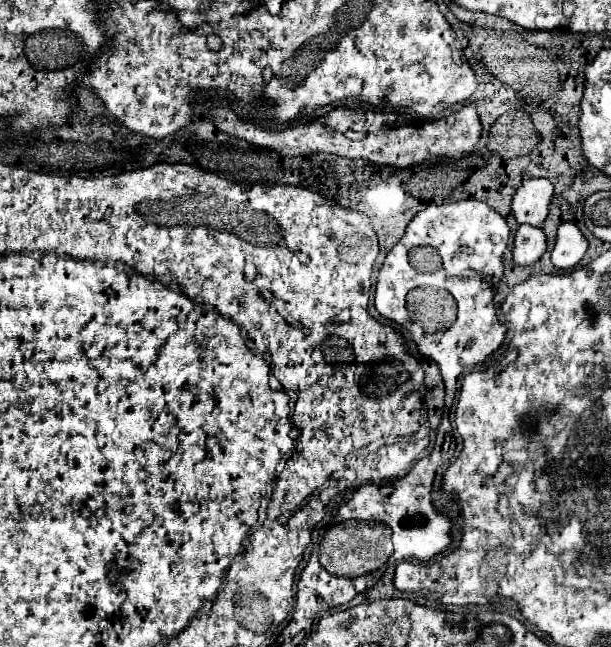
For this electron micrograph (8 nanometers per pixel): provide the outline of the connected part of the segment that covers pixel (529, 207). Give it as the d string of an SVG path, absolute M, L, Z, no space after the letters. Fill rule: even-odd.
M545 178L525 180L513 196L513 216L519 224L541 226L549 216L553 184Z

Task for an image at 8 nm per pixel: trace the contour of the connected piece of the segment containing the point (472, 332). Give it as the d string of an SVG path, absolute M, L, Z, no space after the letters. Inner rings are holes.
M459 200L443 206L427 206L407 226L405 236L387 254L375 292L375 308L387 320L399 324L411 334L417 352L423 358L433 360L445 382L445 408L455 398L459 376L467 370L481 366L505 340L507 326L499 322L495 314L495 286L503 278L503 252L509 242L509 226L501 214L491 210L485 202Z

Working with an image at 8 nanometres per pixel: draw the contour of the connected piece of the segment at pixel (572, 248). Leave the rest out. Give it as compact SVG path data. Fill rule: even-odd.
M563 222L557 230L557 244L551 252L551 262L555 268L573 268L581 262L587 252L587 238L573 222Z

